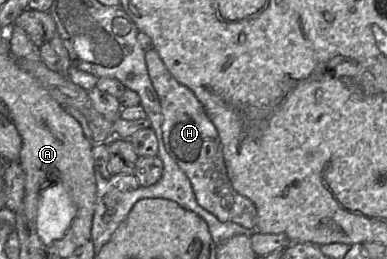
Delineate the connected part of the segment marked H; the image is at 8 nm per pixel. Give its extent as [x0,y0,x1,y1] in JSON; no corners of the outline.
[145,48,256,230]

